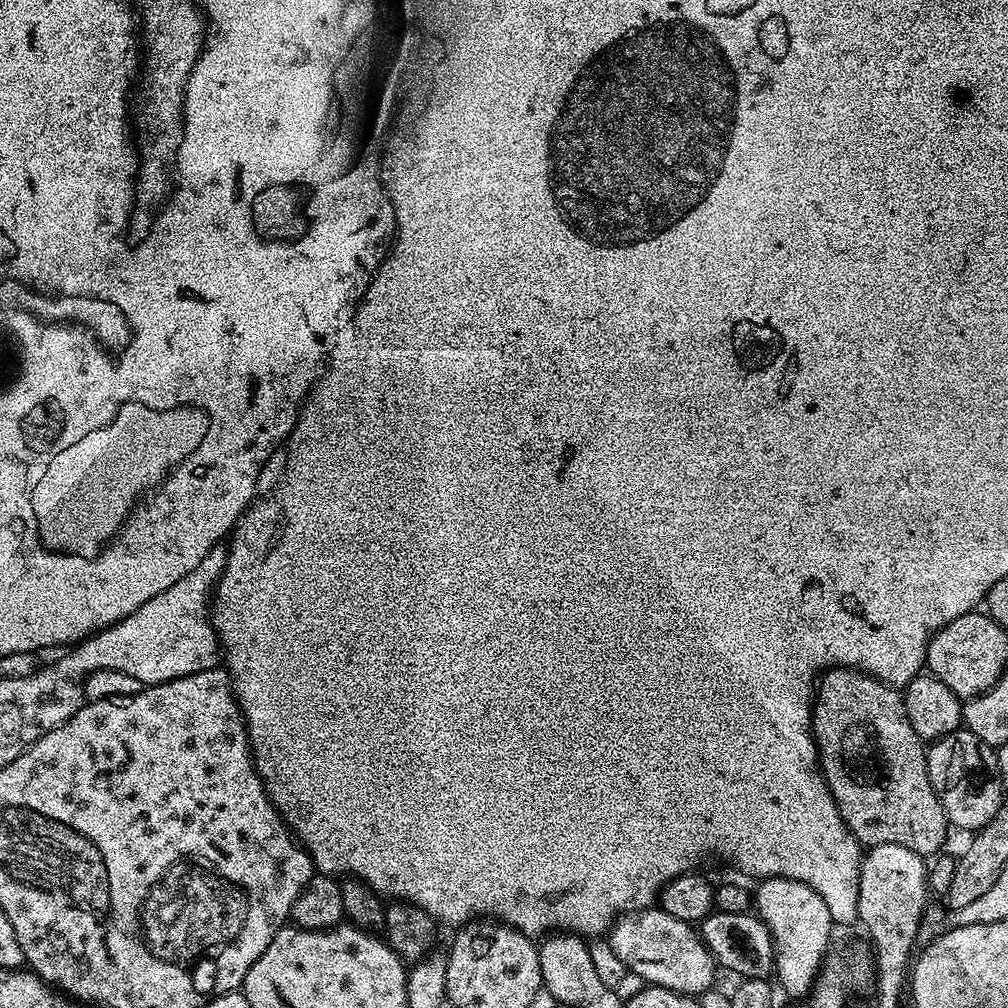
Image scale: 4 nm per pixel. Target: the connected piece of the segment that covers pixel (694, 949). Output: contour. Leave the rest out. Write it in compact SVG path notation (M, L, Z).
M658 906L643 912L629 912L621 916L607 933L606 941L612 952L633 972L644 979L645 985L656 985L683 996L699 997L716 980L718 965L708 947L700 941L693 925L666 914Z

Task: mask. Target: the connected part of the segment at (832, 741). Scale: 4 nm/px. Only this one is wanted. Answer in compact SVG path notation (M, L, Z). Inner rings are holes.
M834 667L834 668L830 668L830 669L827 669L827 671L825 671L825 672L824 672L824 673L823 673L823 675L821 675L821 676L820 676L820 677L819 677L819 680L818 680L818 687L817 687L817 689L816 689L816 691L815 691L815 693L814 693L814 699L813 699L813 702L812 702L812 737L814 737L814 738L815 738L815 740L816 740L816 754L817 754L817 757L818 757L818 763L819 763L819 766L820 766L820 770L821 770L821 772L823 772L823 773L824 773L824 780L825 780L825 781L826 781L826 782L827 782L827 784L828 784L828 789L829 789L829 790L830 790L830 794L831 794L831 795L832 795L832 797L833 797L833 798L834 798L834 802L835 802L835 803L836 803L836 805L837 805L837 806L838 806L838 810L839 810L839 811L840 811L840 813L841 813L841 814L842 814L842 818L843 818L843 819L844 819L844 821L845 821L845 822L846 822L846 826L847 826L847 827L848 827L848 829L849 829L849 830L851 830L851 832L853 832L853 834L854 834L854 835L856 835L856 839L857 839L857 840L859 840L859 841L860 841L860 843L861 843L861 845L864 845L864 846L871 846L871 845L873 845L873 844L893 844L893 845L894 845L894 846L906 846L906 850L914 850L914 854L918 854L918 855L919 855L919 856L922 856L922 857L925 857L925 858L932 858L932 857L935 857L935 856L936 856L936 855L937 855L937 853L939 853L939 852L940 852L940 851L941 851L941 849L943 849L943 848L940 848L940 847L942 847L942 846L943 846L943 844L944 844L944 843L946 843L946 842L947 842L947 840L948 840L948 832L949 832L949 833L950 833L950 825L949 825L949 822L948 822L948 816L947 816L947 815L946 815L946 814L945 814L945 813L944 813L944 807L943 807L943 806L942 806L942 802L941 802L941 801L940 801L940 799L939 799L939 798L938 798L938 794L937 794L937 793L936 793L936 791L935 791L935 790L934 790L934 786L933 786L933 785L932 785L932 783L931 783L931 782L930 782L930 774L929 774L929 773L928 773L928 753L927 753L927 751L926 751L926 744L925 744L925 741L923 741L923 740L921 740L921 739L920 739L920 737L919 737L919 736L918 736L918 734L916 734L916 733L915 733L915 730L914 730L914 727L912 727L912 726L911 726L911 724L910 724L910 718L908 718L908 717L907 717L907 712L906 712L906 706L905 706L905 705L904 705L904 698L903 698L903 695L902 695L902 692L901 692L901 689L900 689L900 688L899 688L899 687L896 687L896 686L893 686L893 685L890 685L890 684L887 684L887 683L886 683L886 682L882 682L882 681L881 681L881 680L880 680L880 679L878 679L878 677L877 677L877 676L870 676L870 675L868 675L868 673L866 673L866 672L857 672L857 671L856 671L856 669L854 669L854 668L838 668L838 667ZM910 764L914 764L914 788L912 788L912 782L910 782L910 788L908 788L908 784L906 784L906 788L896 788L896 784L894 784L894 788L884 788L884 786L886 786L886 784L884 784L884 778L882 778L882 772L878 772L878 774L876 774L876 772L866 772L866 774L864 774L864 772L862 772L862 770L858 770L858 768L860 768L860 766L878 766L878 768L880 768L880 766L882 766L882 768L888 768L888 766L892 766L892 768L900 768L900 770L906 770L906 774L912 774L912 772L910 772L910 770L912 770L912 766L910 766ZM848 766L858 766L858 768L856 768L856 770L854 770L854 772L848 772Z

